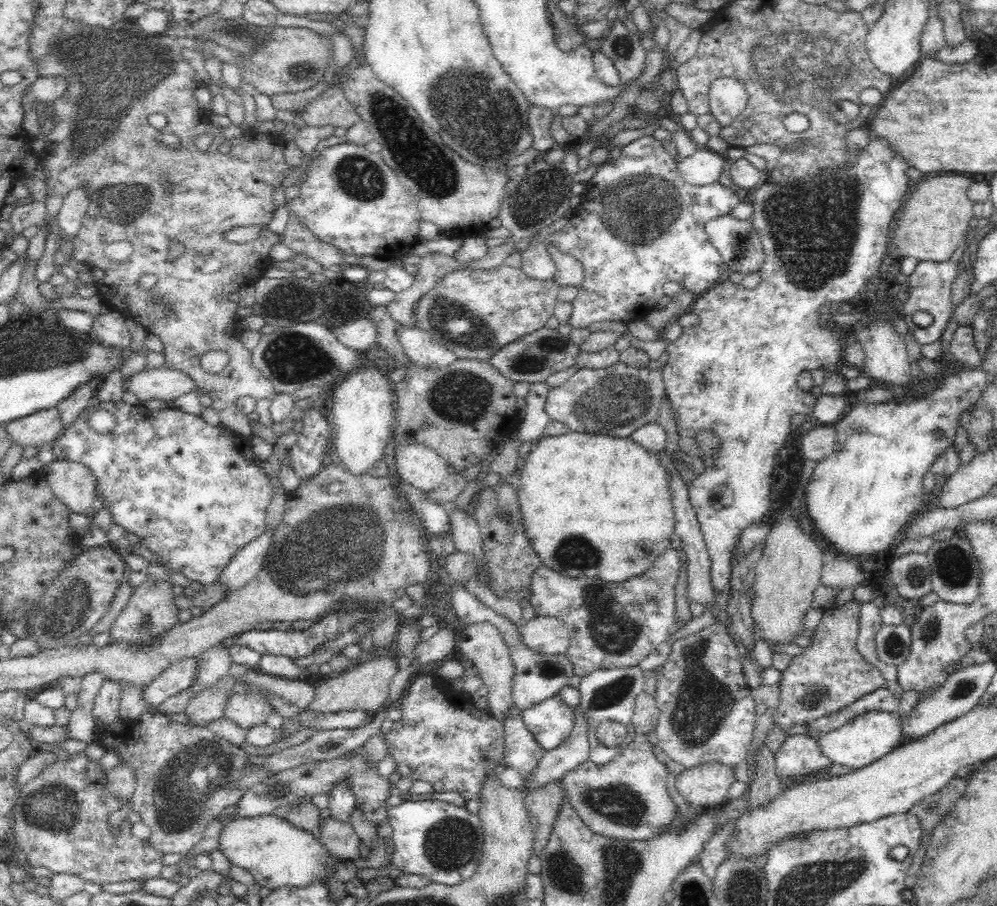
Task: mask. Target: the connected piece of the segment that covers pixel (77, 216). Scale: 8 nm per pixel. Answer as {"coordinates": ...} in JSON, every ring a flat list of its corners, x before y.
{"coordinates":[[78,186,64,196,60,213,57,215,58,226,63,237,72,239,82,227,82,220,87,216,89,208,89,195,87,188]]}

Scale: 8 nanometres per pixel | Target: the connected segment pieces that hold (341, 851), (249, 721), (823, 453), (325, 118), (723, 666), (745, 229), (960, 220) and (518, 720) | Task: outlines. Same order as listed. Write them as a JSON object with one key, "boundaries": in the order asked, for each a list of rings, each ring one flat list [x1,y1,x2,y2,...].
{"boundaries":[[[328,818,324,824,319,822,320,838,325,847,342,861,360,860,360,837,349,822]],[[257,692,234,694,226,704,223,716,247,729,255,724,267,723,270,720,272,705,268,703]],[[821,425,806,432,800,440,800,454,806,460,818,462,835,451,836,429,830,425]],[[339,85,328,87,299,112,308,126,338,126,348,129,360,122,359,114,348,102]],[[722,620,676,640,657,676,654,698,661,715,655,728,656,746,685,769,710,762,734,768,746,761,751,750,756,710,728,624]],[[728,214,711,219,705,231,729,272,740,272,744,276,761,270,765,254,750,219,740,221]],[[966,174,925,177,915,182,891,224,889,240,895,246,894,254,899,259,913,256,918,261,948,260,962,246,964,235,974,224,973,203,967,194,972,184,973,181]],[[516,705,508,707,503,718,503,729,505,732,504,765,516,769,521,774,523,783,519,788,524,791,527,790,529,774,538,766,545,751,524,725,522,711]]]}

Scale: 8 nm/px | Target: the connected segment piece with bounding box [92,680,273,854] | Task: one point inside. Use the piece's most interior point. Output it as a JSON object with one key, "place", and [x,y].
{"place":[184,776]}

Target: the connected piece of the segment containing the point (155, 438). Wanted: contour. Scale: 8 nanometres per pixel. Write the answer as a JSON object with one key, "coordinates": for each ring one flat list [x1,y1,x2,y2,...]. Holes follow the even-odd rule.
{"coordinates":[[94,401,88,408,84,408,80,412,81,416,66,430,58,432,56,440,52,444,53,453,58,460,68,460,70,462,79,462,88,467,96,479,98,479,98,491,97,506,99,504,106,504,111,514,112,521,122,525,127,532,134,533,141,543,146,545,154,554,158,554,160,558,170,564,171,568,176,572,182,572,188,580,191,582,200,582,202,585,211,585,218,580,218,576,222,574,222,570,228,566,228,562,233,556,248,543,251,543,255,538,258,538,267,527,266,521,266,508,268,507,270,500,272,499,272,492,274,491,270,485,268,474,264,473,262,468,264,467,263,461,259,459,258,462,254,462,254,454,252,454,252,446,250,446,250,440,244,440,240,436,236,436,235,432,228,432,226,428,222,429,221,425,210,426,207,424,199,414,186,413,178,408,165,408,159,410,148,410,145,405,131,404,126,401],[96,408,106,409,112,414,117,416,117,426,120,426,118,434,120,436,114,436,114,442,86,442,84,440,84,434,80,434,80,428,84,432,84,424,88,424,88,418,92,416,91,412]]}

